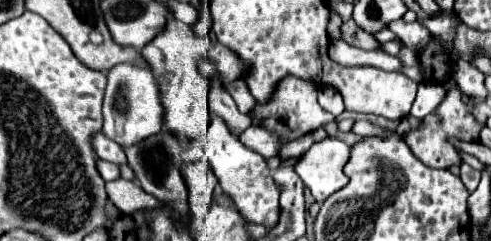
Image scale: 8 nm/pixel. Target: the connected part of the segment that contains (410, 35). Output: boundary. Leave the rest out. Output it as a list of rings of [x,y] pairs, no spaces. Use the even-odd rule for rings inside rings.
[[[398,19],[394,23],[386,25],[390,31],[394,31],[396,35],[400,35],[400,39],[404,41],[404,45],[408,49],[412,49],[414,53],[420,53],[428,43],[430,43],[430,31],[422,25],[422,23],[406,23],[404,19]]]

